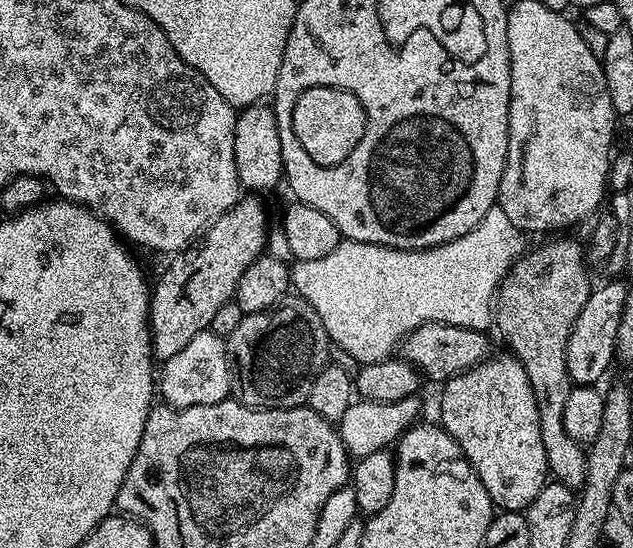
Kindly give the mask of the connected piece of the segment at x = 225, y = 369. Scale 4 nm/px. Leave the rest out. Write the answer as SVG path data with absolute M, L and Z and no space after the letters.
M210 329L202 330L197 336L193 336L193 340L189 340L189 344L185 344L185 348L181 348L181 352L177 352L177 356L166 359L162 363L163 375L158 375L157 390L163 393L162 401L172 408L182 408L185 406L212 406L218 402L228 401L230 392L233 390L233 367L229 361L227 353L227 344L218 334L212 334Z

